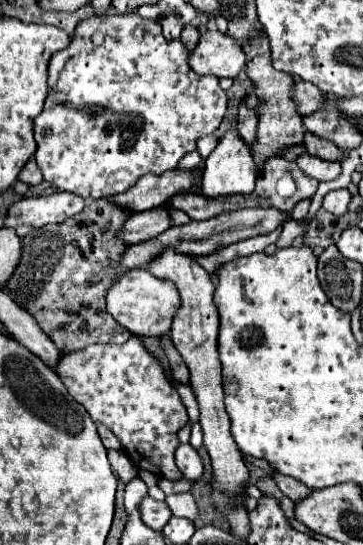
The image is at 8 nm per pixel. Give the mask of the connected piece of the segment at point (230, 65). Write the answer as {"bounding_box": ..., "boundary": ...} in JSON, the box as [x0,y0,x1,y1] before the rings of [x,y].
{"bounding_box":[189,27,245,79],"boundary":[[[211,27],[203,31],[197,47],[191,51],[189,65],[199,75],[235,79],[237,73],[245,69],[245,53],[233,37]]]}

